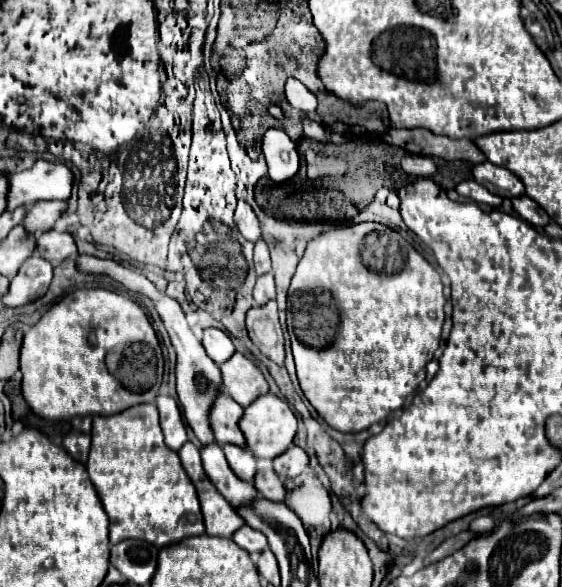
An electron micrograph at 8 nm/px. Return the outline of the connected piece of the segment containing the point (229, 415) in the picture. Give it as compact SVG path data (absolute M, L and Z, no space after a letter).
M220 394L214 402L214 408L210 410L210 422L212 430L216 434L216 440L222 444L234 444L240 448L248 448L246 438L240 430L240 418L244 416L244 410L226 394Z

